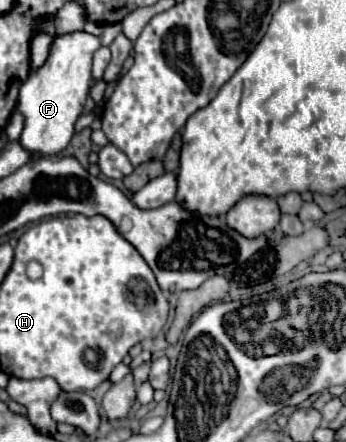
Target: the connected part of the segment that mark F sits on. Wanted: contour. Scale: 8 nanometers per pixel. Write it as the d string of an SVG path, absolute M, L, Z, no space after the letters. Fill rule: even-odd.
M72 32L56 36L52 52L42 68L32 72L20 88L16 110L24 114L24 130L20 146L30 150L32 158L60 154L74 136L74 124L82 114L82 108L90 90L92 54L100 48L100 38L86 32Z

